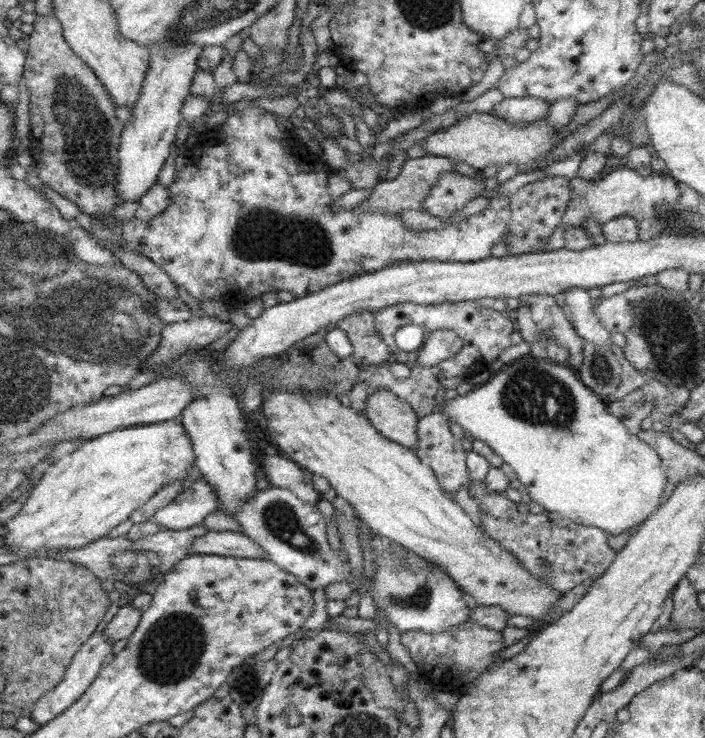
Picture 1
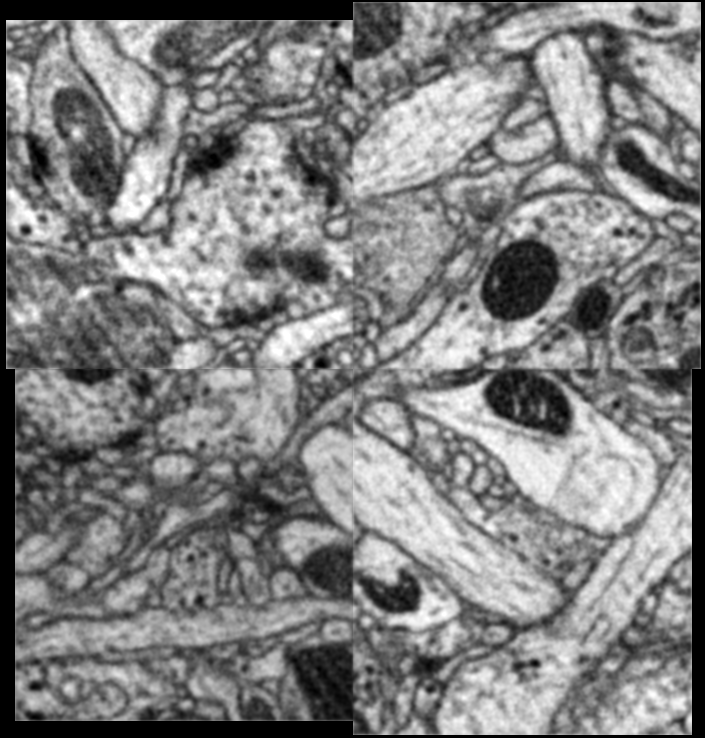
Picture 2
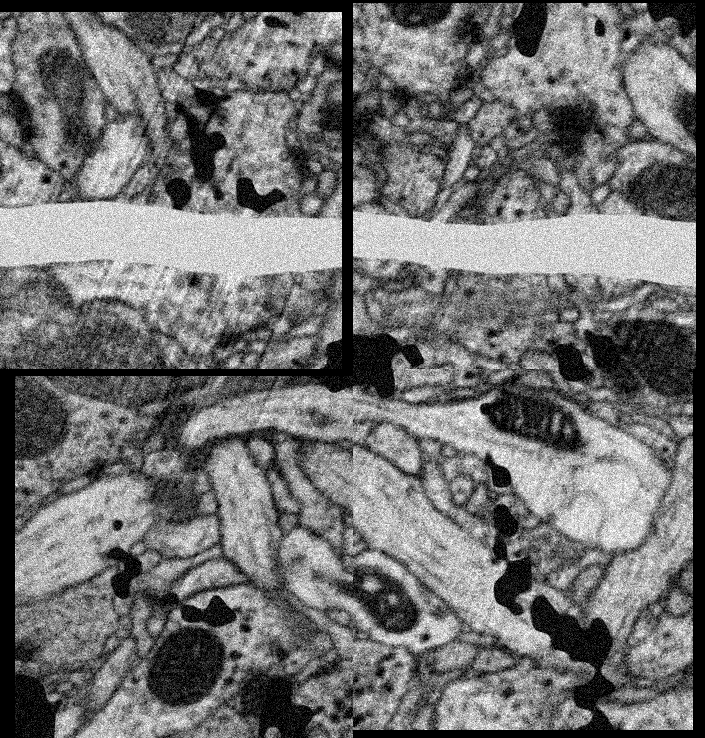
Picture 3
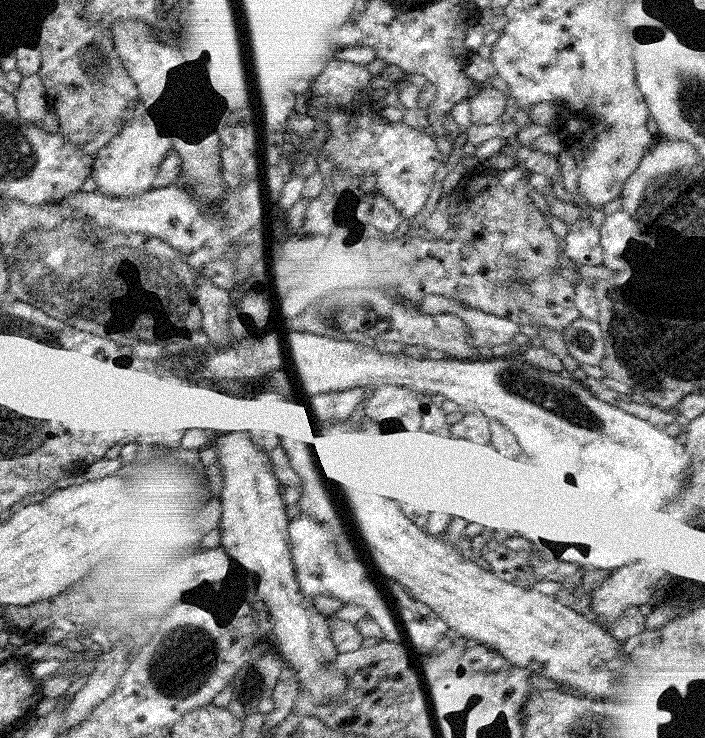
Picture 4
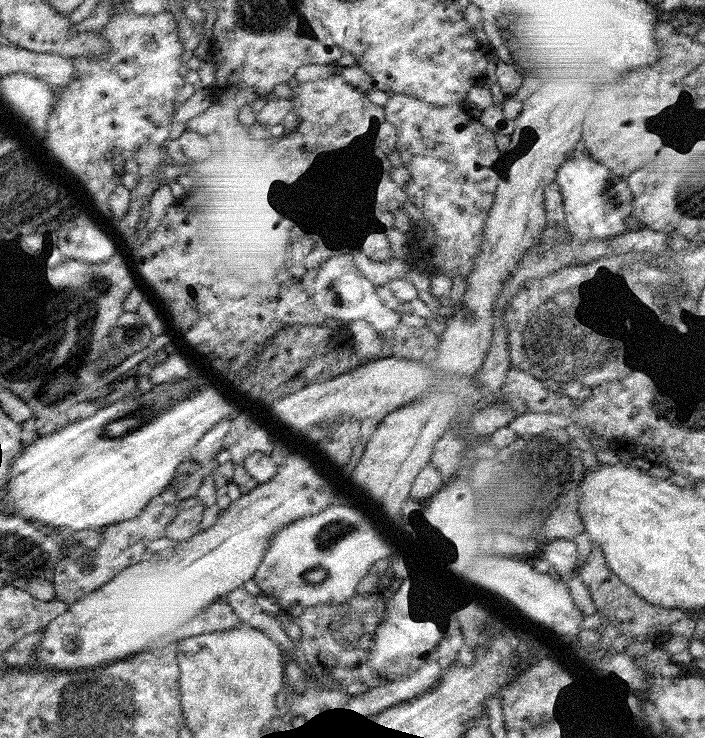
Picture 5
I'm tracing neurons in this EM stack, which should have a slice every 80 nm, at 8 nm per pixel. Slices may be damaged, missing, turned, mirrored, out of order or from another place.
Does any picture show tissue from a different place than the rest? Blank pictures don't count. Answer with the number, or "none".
none

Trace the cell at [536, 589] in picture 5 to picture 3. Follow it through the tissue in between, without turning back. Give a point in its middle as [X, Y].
[216, 574]

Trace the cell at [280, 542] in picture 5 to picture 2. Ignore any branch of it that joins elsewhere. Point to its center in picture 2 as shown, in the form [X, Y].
[636, 165]

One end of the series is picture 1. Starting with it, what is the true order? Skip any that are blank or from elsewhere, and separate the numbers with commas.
1, 2, 3, 4, 5

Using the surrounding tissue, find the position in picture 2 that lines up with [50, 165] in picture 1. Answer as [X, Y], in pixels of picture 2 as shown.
[56, 184]

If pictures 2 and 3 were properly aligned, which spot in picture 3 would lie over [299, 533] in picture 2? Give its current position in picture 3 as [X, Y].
[628, 157]

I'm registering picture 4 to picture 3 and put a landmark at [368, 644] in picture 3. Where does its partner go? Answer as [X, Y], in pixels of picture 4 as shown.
[392, 647]

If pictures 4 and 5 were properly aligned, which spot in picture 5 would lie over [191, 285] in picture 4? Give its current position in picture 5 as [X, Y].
[524, 319]

